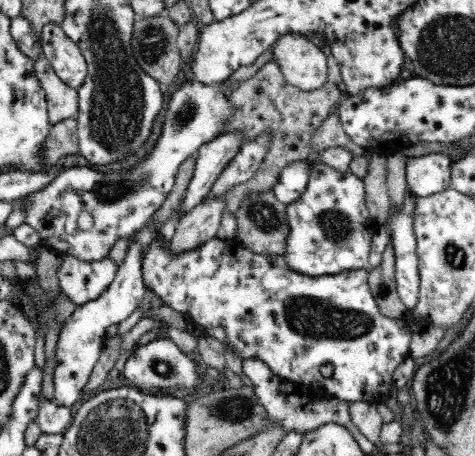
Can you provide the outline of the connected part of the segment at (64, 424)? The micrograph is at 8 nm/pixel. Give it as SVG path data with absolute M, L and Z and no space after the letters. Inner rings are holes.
M39 397L38 410L35 420L44 434L63 434L73 420L74 408L60 406L44 397Z

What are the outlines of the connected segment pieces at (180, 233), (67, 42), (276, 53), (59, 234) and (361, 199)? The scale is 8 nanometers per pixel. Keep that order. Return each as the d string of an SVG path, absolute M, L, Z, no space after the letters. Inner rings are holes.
M224 192L218 198L208 198L182 216L170 242L172 255L188 253L217 236L228 193Z
M57 24L42 26L41 46L51 68L70 89L78 89L86 80L87 62L80 50Z
M300 33L280 36L273 45L272 56L286 82L300 90L316 90L327 81L327 56Z
M187 80L180 90L175 90L168 102L170 108L164 112L166 118L164 118L162 136L158 137L150 156L146 155L146 160L140 162L134 170L128 170L124 174L116 174L116 172L100 174L100 171L86 166L62 169L43 189L27 194L25 197L25 223L40 235L40 246L54 251L62 260L65 256L74 256L74 259L78 259L78 261L92 263L107 258L116 241L121 238L133 237L137 231L140 231L154 212L164 204L166 196L170 194L170 190L176 182L175 178L180 164L190 158L192 154L196 154L202 144L210 142L218 134L222 134L225 129L225 124L233 113L231 102L227 99L231 90L224 85L226 81L204 84L196 80ZM84 212L88 212L92 216L92 226L88 230L82 230L78 226L78 218Z
M320 159L311 163L307 187L298 200L287 206L287 216L290 234L283 256L292 271L325 276L354 269L372 270L369 253L372 240L382 225L367 211L363 179L350 170L340 172Z

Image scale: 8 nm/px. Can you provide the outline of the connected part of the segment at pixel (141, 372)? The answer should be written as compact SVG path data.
M156 338L148 344L138 346L126 359L124 366L124 377L127 386L136 386L142 392L156 395L162 388L170 389L179 387L180 390L192 388L200 381L194 362L188 358L187 353L182 351L179 346L166 338Z

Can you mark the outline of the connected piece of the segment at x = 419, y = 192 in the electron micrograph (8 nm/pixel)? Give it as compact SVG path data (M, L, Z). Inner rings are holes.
M440 153L407 157L407 188L418 197L446 190L451 187L450 157Z

